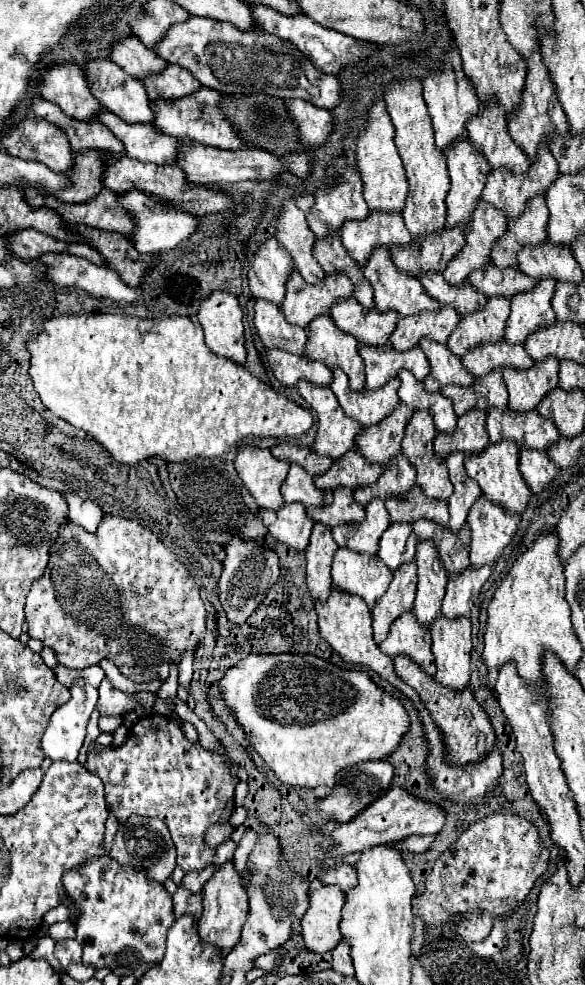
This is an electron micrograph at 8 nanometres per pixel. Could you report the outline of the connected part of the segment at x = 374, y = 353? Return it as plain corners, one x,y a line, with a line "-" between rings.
360,346
360,356
366,368
366,390
382,388
388,380
396,378
400,370
410,370
420,382
428,376
428,360
420,348
396,352
392,346

